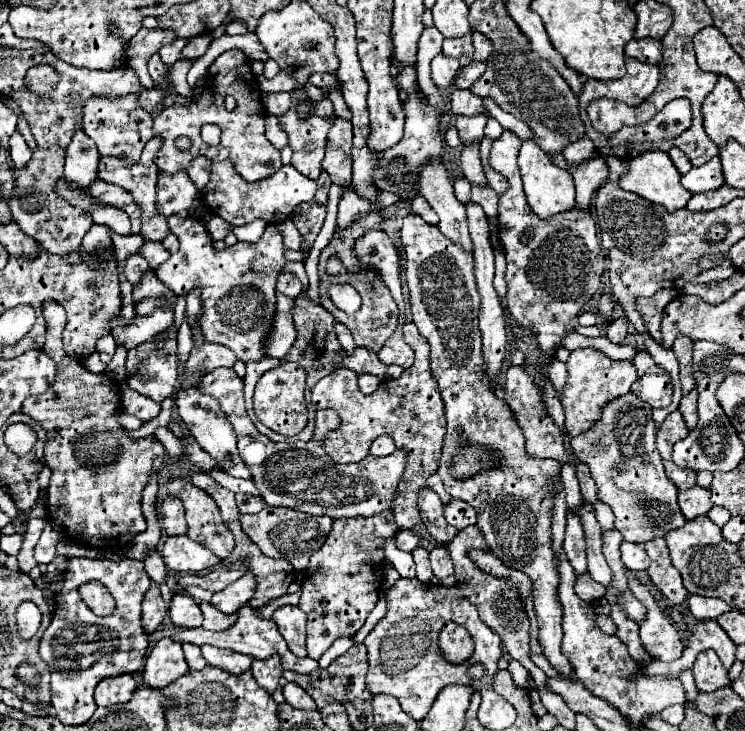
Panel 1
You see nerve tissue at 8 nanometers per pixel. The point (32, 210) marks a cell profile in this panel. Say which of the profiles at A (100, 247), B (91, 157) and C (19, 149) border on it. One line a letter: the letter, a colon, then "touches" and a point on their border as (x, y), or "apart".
A: touches (84, 235)
B: touches (63, 164)
C: touches (26, 163)

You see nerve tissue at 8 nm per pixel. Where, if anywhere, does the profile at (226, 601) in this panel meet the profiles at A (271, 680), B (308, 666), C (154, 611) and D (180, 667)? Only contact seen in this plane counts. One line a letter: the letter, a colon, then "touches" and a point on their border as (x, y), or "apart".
A: apart
B: touches (241, 606)
C: apart
D: apart

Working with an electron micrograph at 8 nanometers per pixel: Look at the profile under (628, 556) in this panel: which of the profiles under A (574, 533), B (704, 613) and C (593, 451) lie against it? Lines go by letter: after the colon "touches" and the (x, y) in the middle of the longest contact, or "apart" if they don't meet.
A: apart
B: apart
C: touches (633, 542)

